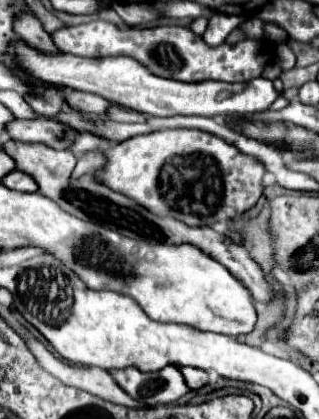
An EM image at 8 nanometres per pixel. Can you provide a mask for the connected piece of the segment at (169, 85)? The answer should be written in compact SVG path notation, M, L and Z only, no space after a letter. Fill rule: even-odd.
M16 45L16 55L24 71L32 73L38 81L50 85L70 87L78 91L98 93L108 101L126 105L134 111L154 117L170 115L202 115L202 117L230 117L230 115L250 115L266 111L280 93L274 89L270 79L256 77L248 83L222 83L222 81L200 81L182 83L176 79L164 79L152 75L144 65L130 57L104 57L104 59L84 59L68 53L58 53L48 57L46 53L36 53L28 45Z

